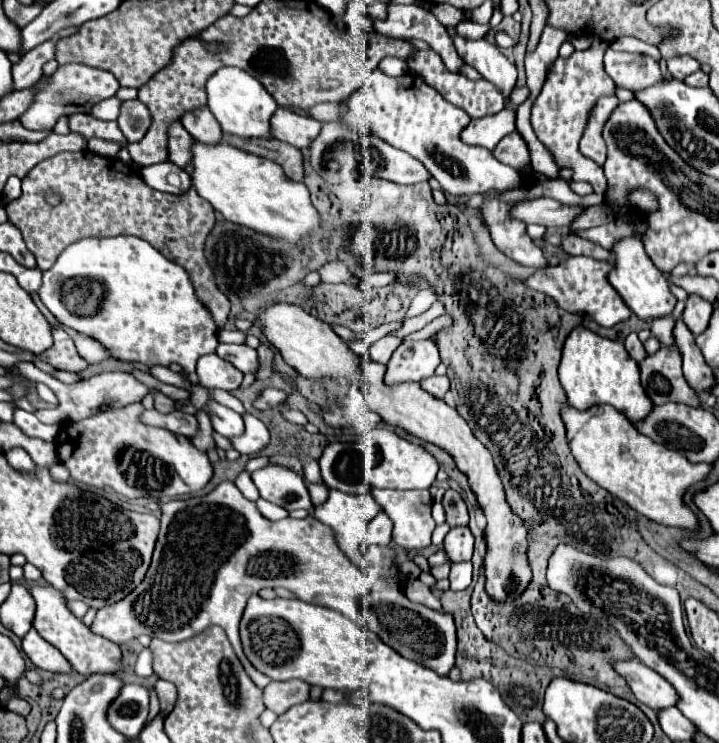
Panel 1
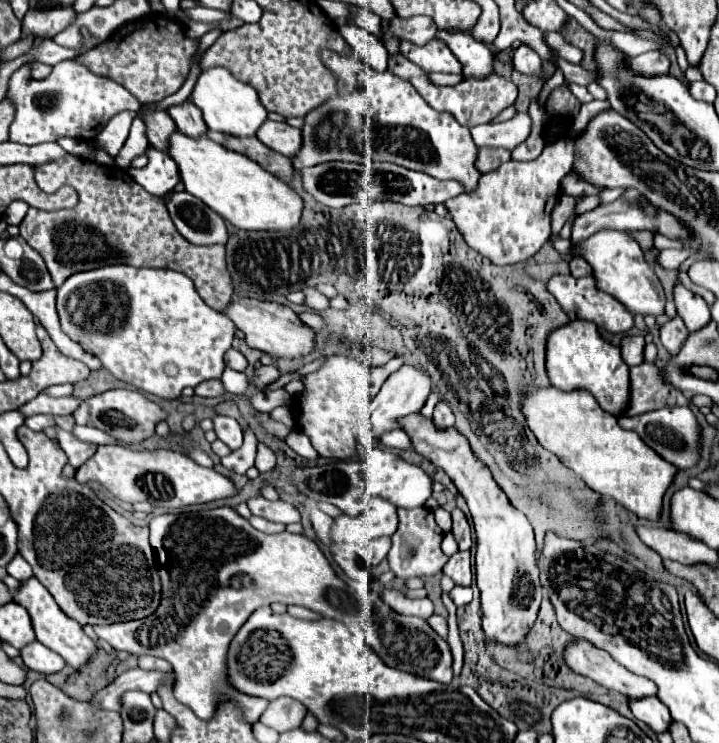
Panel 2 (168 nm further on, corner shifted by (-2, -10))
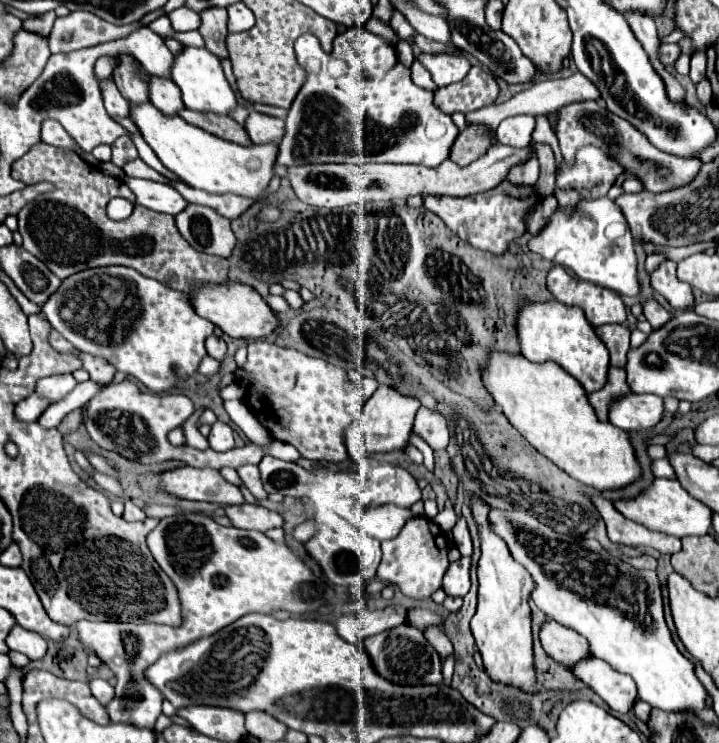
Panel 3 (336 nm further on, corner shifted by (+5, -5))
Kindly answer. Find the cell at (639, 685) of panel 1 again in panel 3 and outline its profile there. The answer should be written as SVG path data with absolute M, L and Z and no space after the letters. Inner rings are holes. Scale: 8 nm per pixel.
M550 620L542 626L540 630L540 642L542 642L542 648L546 650L546 654L570 668L570 666L576 666L576 662L582 662L584 658L590 658L592 654L588 652L588 642L584 636L580 636L578 632Z

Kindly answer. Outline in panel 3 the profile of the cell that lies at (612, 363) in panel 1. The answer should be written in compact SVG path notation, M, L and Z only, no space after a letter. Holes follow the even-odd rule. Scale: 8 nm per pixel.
M556 300L552 302L538 302L538 304L524 304L520 308L518 318L518 338L522 346L522 354L532 362L558 362L568 374L572 374L582 388L592 394L604 388L608 380L608 348L596 336L594 326L584 318L580 308L564 306Z

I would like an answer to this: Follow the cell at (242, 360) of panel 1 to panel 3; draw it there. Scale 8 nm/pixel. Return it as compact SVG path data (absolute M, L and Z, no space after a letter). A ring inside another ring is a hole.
M210 336L210 338L206 340L206 350L208 350L208 354L210 354L212 358L224 360L224 356L226 356L226 342L224 342L222 338L218 338L218 336Z

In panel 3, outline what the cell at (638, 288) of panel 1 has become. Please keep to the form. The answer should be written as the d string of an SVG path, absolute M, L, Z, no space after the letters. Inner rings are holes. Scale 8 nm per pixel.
M606 196L592 202L580 202L572 216L566 216L558 208L546 228L534 236L528 246L542 258L574 270L574 274L586 282L610 288L622 296L640 294L636 254L628 224L620 208Z

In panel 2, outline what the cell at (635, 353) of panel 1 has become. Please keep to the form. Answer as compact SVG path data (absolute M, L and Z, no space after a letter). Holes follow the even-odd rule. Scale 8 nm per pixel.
M627 335L621 341L621 357L623 361L631 367L631 365L641 365L643 363L643 335Z

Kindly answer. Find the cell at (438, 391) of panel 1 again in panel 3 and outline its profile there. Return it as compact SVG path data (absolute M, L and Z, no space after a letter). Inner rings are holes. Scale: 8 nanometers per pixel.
M420 406L414 420L414 432L420 434L434 450L444 450L448 446L448 424L442 414Z

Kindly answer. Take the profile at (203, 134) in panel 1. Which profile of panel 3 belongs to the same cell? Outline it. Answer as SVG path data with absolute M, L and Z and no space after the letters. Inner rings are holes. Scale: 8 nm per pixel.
M158 76L150 78L150 102L168 116L176 116L182 108L184 102L180 98L180 88L172 80L164 80Z

